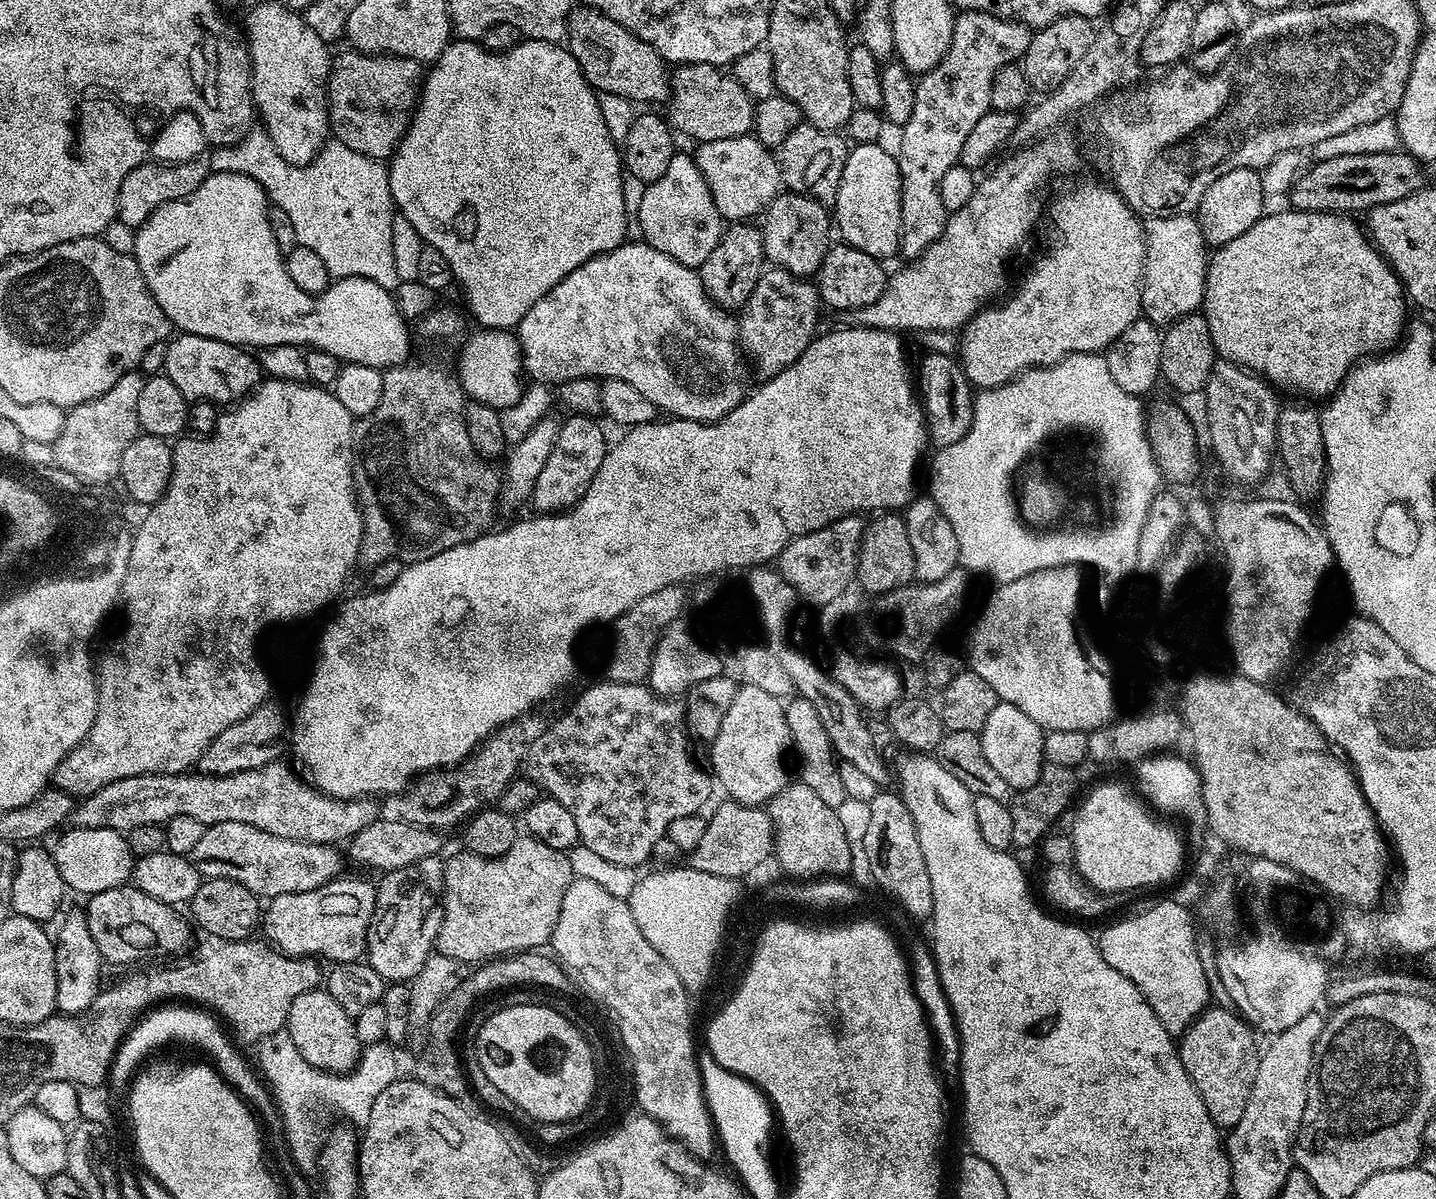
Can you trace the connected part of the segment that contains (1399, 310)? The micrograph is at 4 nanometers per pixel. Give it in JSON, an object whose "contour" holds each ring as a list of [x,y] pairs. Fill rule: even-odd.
{"contour":[[[1287,210],[1288,212],[1276,212],[1261,216],[1258,222],[1254,222],[1254,226],[1250,226],[1250,230],[1246,230],[1246,234],[1238,234],[1238,238],[1234,238],[1234,242],[1226,242],[1221,248],[1215,249],[1211,253],[1208,262],[1208,273],[1206,274],[1206,282],[1204,283],[1204,302],[1202,305],[1202,313],[1205,319],[1209,322],[1210,336],[1213,339],[1213,346],[1216,348],[1217,357],[1232,361],[1241,368],[1247,369],[1251,373],[1255,373],[1259,377],[1263,377],[1268,384],[1275,386],[1277,389],[1285,388],[1288,392],[1301,392],[1301,397],[1312,398],[1308,396],[1324,396],[1323,398],[1331,397],[1332,393],[1343,384],[1344,379],[1348,377],[1349,372],[1357,367],[1365,358],[1375,357],[1377,354],[1387,353],[1389,350],[1397,347],[1398,341],[1401,339],[1402,333],[1405,331],[1406,323],[1404,324],[1404,304],[1406,305],[1406,293],[1403,284],[1396,277],[1396,272],[1384,259],[1382,253],[1377,250],[1376,245],[1372,243],[1369,233],[1363,227],[1360,228],[1355,224],[1353,217],[1348,214],[1337,214],[1335,212],[1297,212],[1295,210]]]}

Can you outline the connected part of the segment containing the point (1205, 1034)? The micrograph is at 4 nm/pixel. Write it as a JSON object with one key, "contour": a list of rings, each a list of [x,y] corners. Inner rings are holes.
{"contour":[[[1209,1006],[1201,1012],[1199,1018],[1191,1024],[1178,1040],[1178,1051],[1182,1066],[1186,1066],[1186,1074],[1190,1074],[1190,1082],[1194,1082],[1194,1090],[1202,1098],[1202,1106],[1206,1106],[1206,1114],[1221,1130],[1230,1130],[1238,1126],[1242,1114],[1246,1110],[1246,1102],[1250,1102],[1250,1090],[1254,1090],[1254,1078],[1258,1078],[1258,1062],[1261,1049],[1256,1048],[1257,1037],[1247,1020],[1235,1011]]]}

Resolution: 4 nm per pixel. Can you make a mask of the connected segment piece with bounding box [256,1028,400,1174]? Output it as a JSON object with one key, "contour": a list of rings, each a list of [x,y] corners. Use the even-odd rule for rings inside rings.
{"contour":[[[286,1028],[268,1035],[257,1045],[258,1062],[261,1075],[269,1088],[271,1097],[280,1096],[275,1104],[280,1112],[284,1126],[284,1136],[290,1148],[290,1154],[301,1173],[310,1174],[317,1169],[322,1143],[322,1131],[318,1115],[322,1112],[340,1114],[357,1124],[368,1120],[374,1101],[395,1081],[398,1072],[397,1052],[387,1041],[367,1045],[360,1055],[359,1062],[351,1072],[330,1073],[312,1067],[299,1053]]]}

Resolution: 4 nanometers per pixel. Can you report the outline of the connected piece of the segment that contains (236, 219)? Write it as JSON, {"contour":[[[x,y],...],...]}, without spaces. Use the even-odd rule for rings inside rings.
{"contour":[[[212,172],[206,178],[206,182],[202,182],[202,186],[198,186],[198,190],[194,190],[194,194],[158,206],[158,210],[154,210],[154,214],[150,214],[150,218],[146,218],[146,222],[141,228],[135,229],[136,250],[134,255],[142,270],[142,278],[146,278],[146,286],[150,290],[150,294],[154,294],[158,306],[162,306],[169,325],[173,329],[180,328],[176,330],[189,336],[205,336],[206,338],[221,340],[227,344],[247,346],[252,350],[294,344],[303,346],[308,350],[329,352],[337,356],[341,362],[374,366],[381,370],[392,368],[395,364],[405,363],[409,359],[408,354],[410,352],[409,325],[404,319],[404,315],[398,310],[395,295],[389,289],[378,286],[378,282],[367,280],[361,276],[345,276],[337,279],[335,282],[329,283],[326,291],[321,292],[319,296],[311,296],[306,294],[306,290],[298,290],[298,286],[294,286],[294,278],[290,278],[290,274],[284,265],[285,253],[280,251],[278,242],[274,238],[274,230],[268,225],[269,211],[268,193],[264,191],[259,180],[250,178],[241,172]]]}

